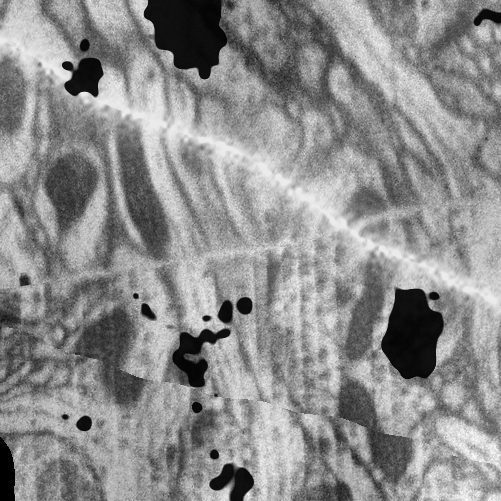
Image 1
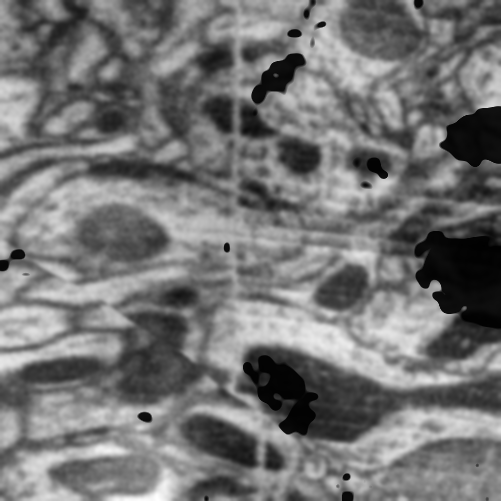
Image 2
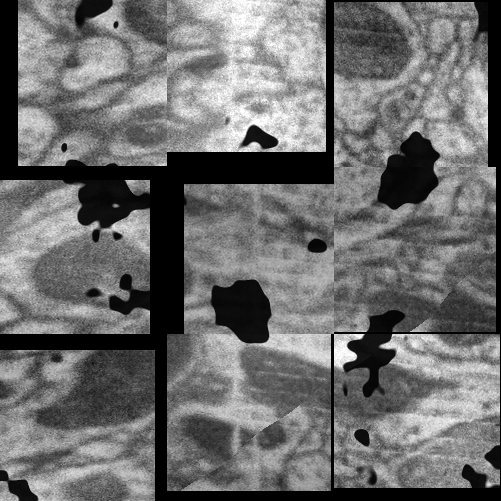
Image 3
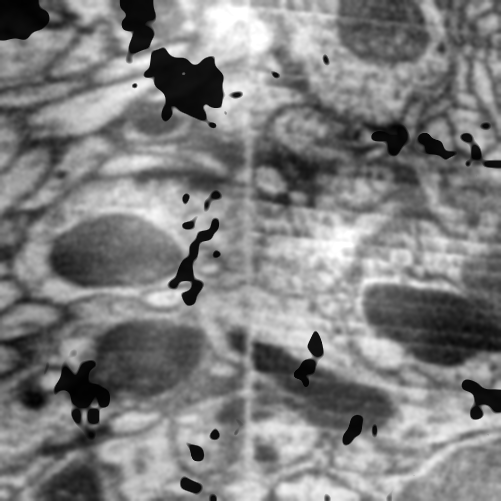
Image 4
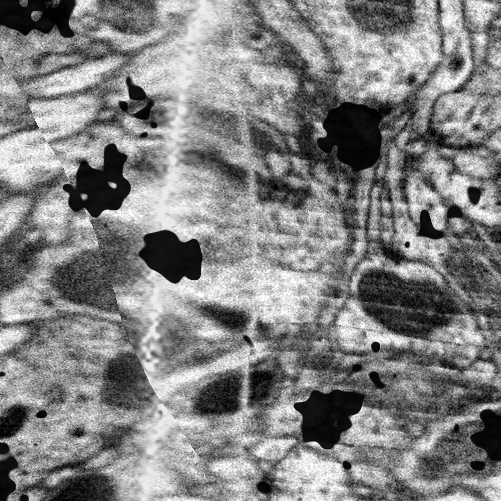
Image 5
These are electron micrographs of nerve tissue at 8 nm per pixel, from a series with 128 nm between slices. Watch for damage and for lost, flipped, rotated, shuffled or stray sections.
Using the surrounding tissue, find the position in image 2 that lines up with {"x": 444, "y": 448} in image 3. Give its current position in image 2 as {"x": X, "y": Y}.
{"x": 420, "y": 462}

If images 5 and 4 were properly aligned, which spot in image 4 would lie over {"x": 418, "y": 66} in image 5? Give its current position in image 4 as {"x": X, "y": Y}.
{"x": 420, "y": 82}

